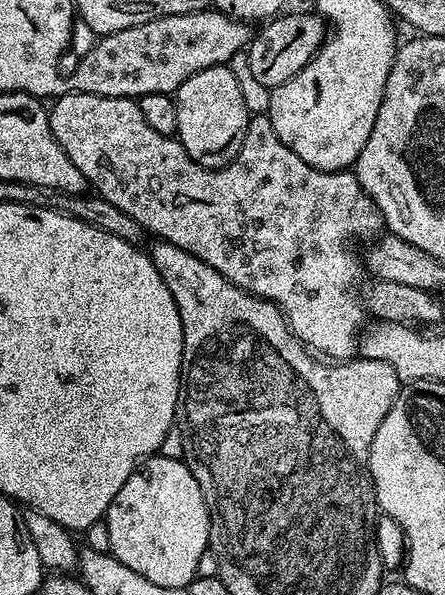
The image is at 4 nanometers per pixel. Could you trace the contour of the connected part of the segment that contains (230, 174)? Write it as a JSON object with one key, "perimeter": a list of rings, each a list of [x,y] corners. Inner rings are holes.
{"perimeter":[[[73,92],[58,97],[52,104],[55,105],[50,105],[49,108],[49,126],[53,130],[53,138],[57,138],[57,142],[65,150],[65,154],[69,154],[69,162],[73,162],[73,166],[77,166],[77,170],[81,170],[88,185],[100,197],[112,203],[119,211],[129,214],[130,218],[135,219],[150,235],[152,232],[152,237],[168,240],[173,246],[181,246],[181,250],[201,258],[201,262],[213,266],[213,270],[217,270],[217,274],[229,278],[229,282],[233,282],[241,290],[273,302],[283,311],[283,317],[287,319],[291,333],[303,344],[306,344],[308,349],[318,353],[320,357],[342,362],[350,360],[356,355],[361,339],[359,331],[364,327],[363,316],[365,317],[361,299],[361,281],[365,276],[365,264],[361,256],[359,258],[355,253],[355,236],[376,235],[375,237],[378,237],[384,231],[385,225],[382,214],[377,210],[375,203],[365,194],[354,171],[326,172],[309,166],[309,162],[301,162],[301,158],[297,158],[297,154],[293,154],[293,150],[289,150],[289,146],[285,146],[285,142],[281,142],[281,138],[277,138],[277,130],[273,130],[273,122],[265,114],[255,114],[248,119],[245,142],[241,142],[241,150],[233,162],[229,162],[224,168],[202,168],[197,162],[193,162],[193,158],[189,158],[189,154],[179,145],[175,136],[157,134],[157,130],[153,130],[153,126],[149,126],[149,122],[145,122],[145,114],[141,114],[139,105],[134,99],[99,97],[97,94]]]}

